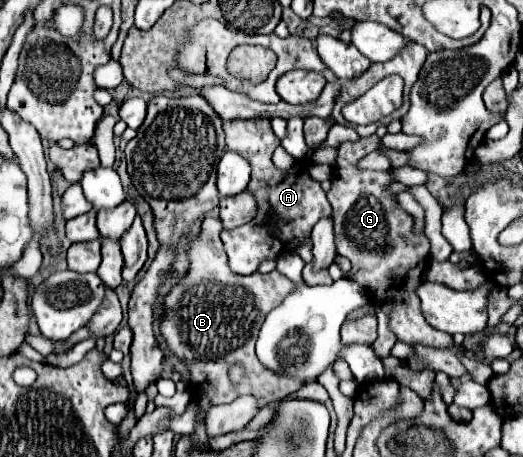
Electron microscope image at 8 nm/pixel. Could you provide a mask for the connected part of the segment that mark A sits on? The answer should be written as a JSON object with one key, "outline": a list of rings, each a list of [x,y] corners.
{"outline":[[[229,120],[223,122],[223,130],[227,142],[225,150],[241,154],[251,164],[251,182],[247,190],[255,196],[259,210],[253,222],[235,230],[223,230],[221,240],[225,244],[229,268],[237,274],[253,274],[263,260],[275,260],[281,252],[291,252],[303,246],[309,240],[313,226],[321,218],[331,216],[331,204],[319,182],[309,176],[309,168],[313,166],[311,160],[295,160],[289,172],[275,168],[271,156],[279,146],[279,140],[273,134],[269,120]]]}

